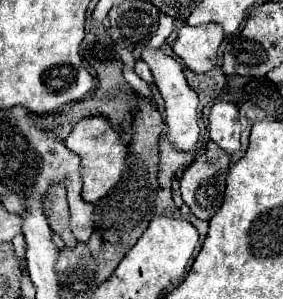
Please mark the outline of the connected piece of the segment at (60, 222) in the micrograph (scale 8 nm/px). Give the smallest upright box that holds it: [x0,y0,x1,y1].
[44,184,78,248]

